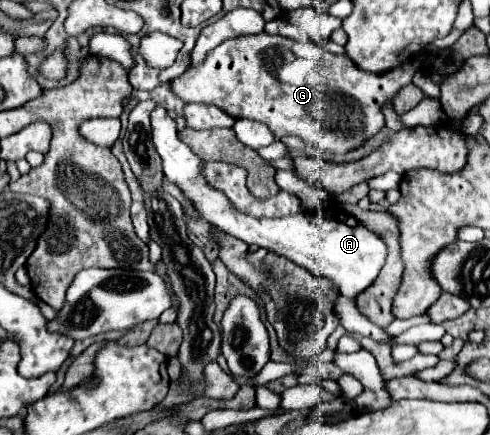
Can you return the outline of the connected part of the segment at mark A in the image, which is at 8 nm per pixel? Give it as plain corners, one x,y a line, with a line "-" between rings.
158,106
150,114
152,122
152,142
156,146
156,152
162,158
164,174
182,190
190,200
194,200
204,216
212,226
218,230
248,242
250,246
268,248
280,256
286,256
288,260
296,262
298,266
308,268
312,274
334,282
338,286
340,294
348,298
356,298
362,290
366,290
378,272
384,266
386,260
386,242
378,238
372,230
366,230
358,220
354,218
322,218
316,214
296,214
296,216
282,216
282,218
254,218
248,214
242,214
234,210
226,196
206,184
200,176
200,158
192,154
192,150
180,142
176,122
168,116
168,112

